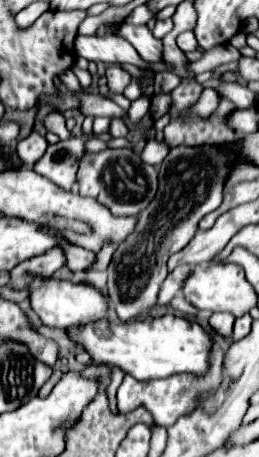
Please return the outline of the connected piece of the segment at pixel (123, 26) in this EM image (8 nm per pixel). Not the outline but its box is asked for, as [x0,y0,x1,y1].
[116,20,162,62]

